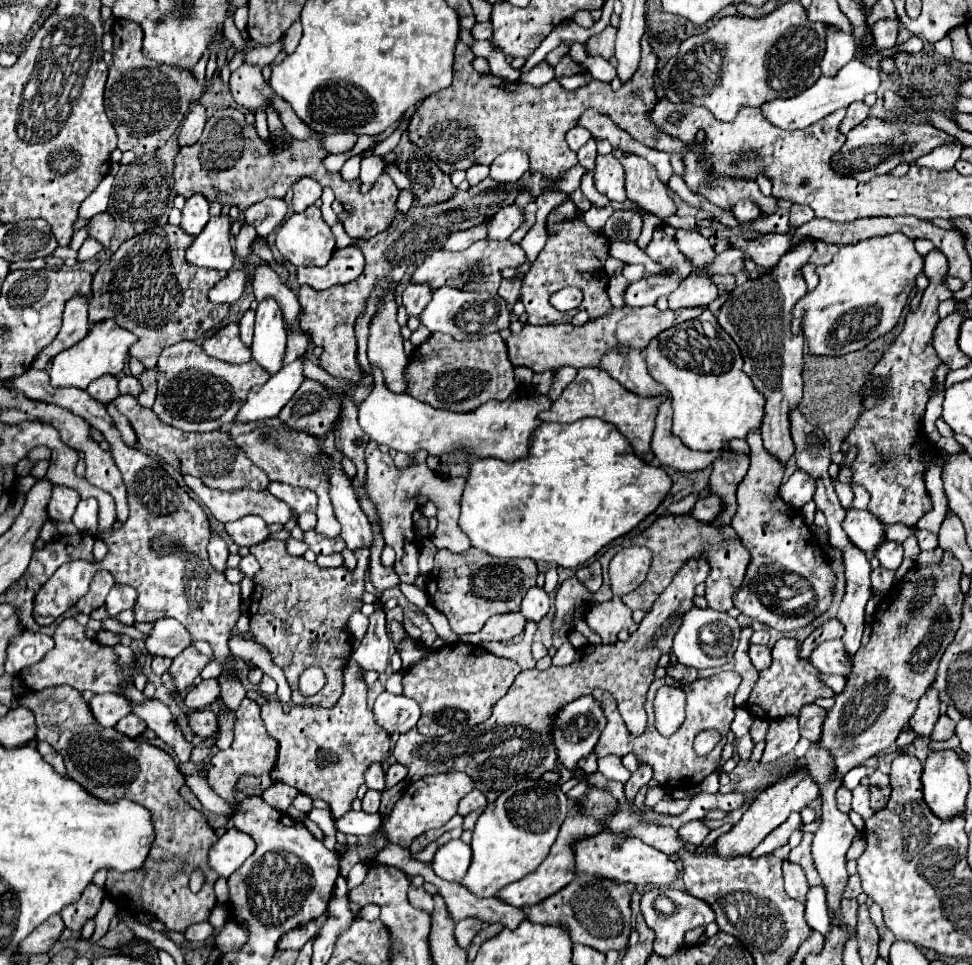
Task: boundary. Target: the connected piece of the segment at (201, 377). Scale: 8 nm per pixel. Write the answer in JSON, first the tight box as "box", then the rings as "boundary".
{"box":[153,340,269,432],"boundary":[[[181,340],[165,348],[157,364],[157,400],[153,412],[161,422],[187,432],[213,432],[227,428],[239,414],[253,386],[265,384],[269,372],[263,372],[255,360],[245,364],[229,364],[205,354],[193,340]]]}

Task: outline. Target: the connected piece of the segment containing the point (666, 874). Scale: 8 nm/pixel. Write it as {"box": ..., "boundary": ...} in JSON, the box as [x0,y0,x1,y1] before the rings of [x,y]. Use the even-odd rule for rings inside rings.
{"box":[575,830,679,886],"boundary":[[[603,830],[599,836],[581,840],[575,844],[575,858],[577,858],[577,874],[591,872],[599,874],[601,878],[631,882],[631,884],[653,884],[653,886],[669,886],[679,878],[679,868],[669,856],[653,846],[647,846],[639,838],[617,838],[613,832]]]}

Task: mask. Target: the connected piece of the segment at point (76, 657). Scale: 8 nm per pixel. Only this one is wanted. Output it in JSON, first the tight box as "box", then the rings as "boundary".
{"box":[19,618,133,694],"boundary":[[[75,618],[63,620],[55,630],[53,640],[55,648],[39,664],[33,664],[31,668],[27,668],[27,672],[19,674],[29,690],[45,690],[49,686],[67,684],[79,692],[91,690],[95,694],[103,694],[119,692],[119,682],[123,678],[133,680],[131,672],[117,664],[117,656],[113,654],[113,650],[109,646],[101,646],[97,640],[87,638],[85,628]]]}

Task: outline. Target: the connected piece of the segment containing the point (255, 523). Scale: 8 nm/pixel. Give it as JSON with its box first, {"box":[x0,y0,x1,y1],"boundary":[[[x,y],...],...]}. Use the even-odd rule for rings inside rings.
{"box":[225,516,269,546],"boundary":[[[243,516],[237,522],[225,524],[225,530],[231,536],[231,540],[239,546],[255,546],[267,540],[269,536],[267,524],[259,516]]]}

